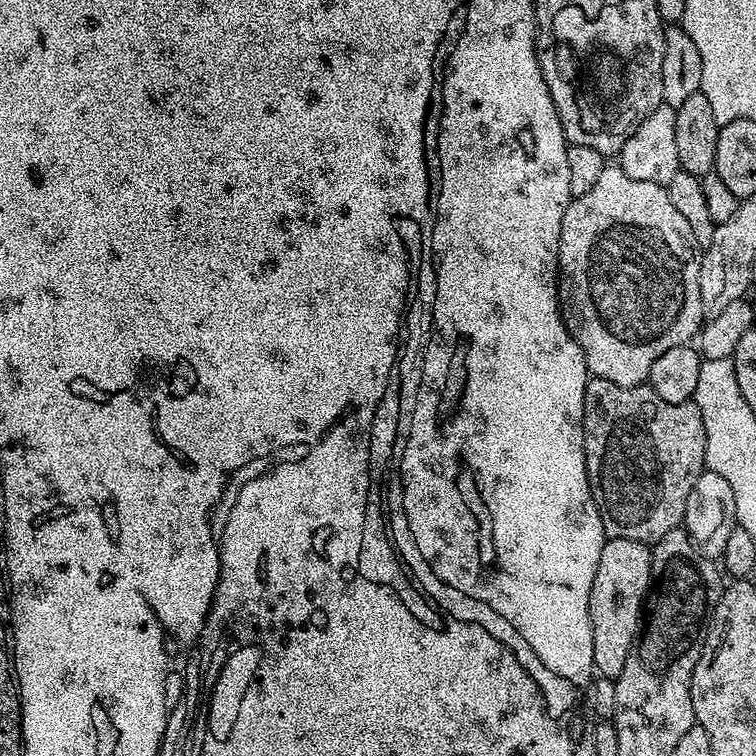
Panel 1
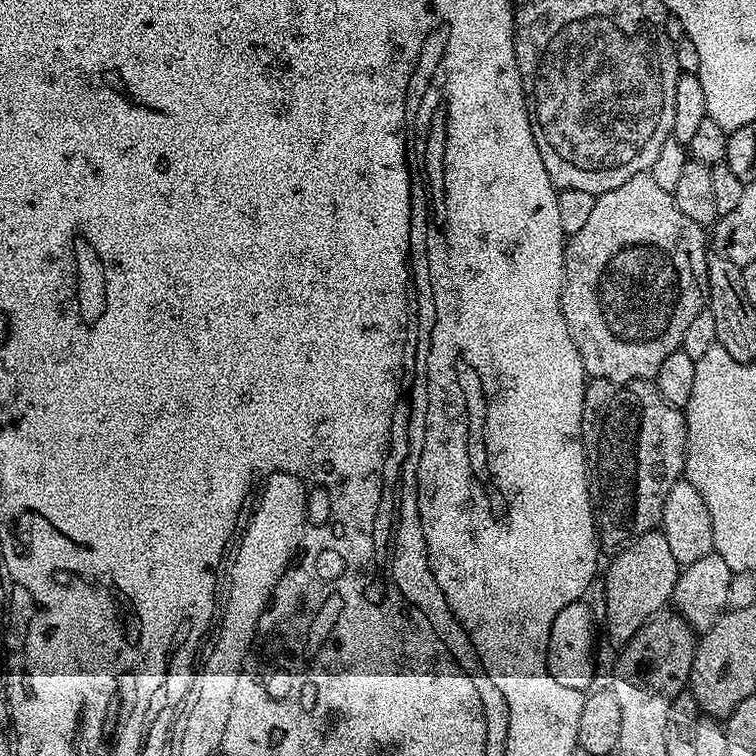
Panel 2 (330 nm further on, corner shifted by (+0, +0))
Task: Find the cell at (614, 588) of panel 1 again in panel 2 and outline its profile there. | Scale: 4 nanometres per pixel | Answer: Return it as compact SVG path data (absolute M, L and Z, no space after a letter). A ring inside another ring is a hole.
M663 530L642 534L633 544L615 553L611 560L612 565L609 566L608 573L603 573L602 576L602 607L604 620L608 623L609 638L616 646L623 646L645 622L657 615L671 601L672 591L678 582L682 566L674 558L670 545L666 543Z

